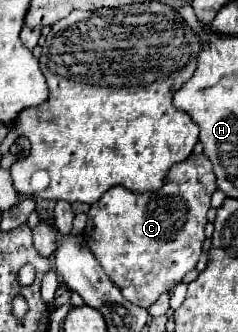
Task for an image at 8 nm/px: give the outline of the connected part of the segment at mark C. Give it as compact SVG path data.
M191 155L169 169L161 189L137 195L125 187L113 187L91 205L83 239L127 301L149 307L195 267L201 257L203 227L215 189L211 161L205 155Z

